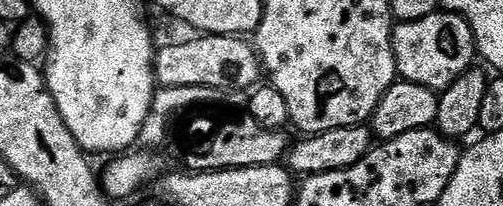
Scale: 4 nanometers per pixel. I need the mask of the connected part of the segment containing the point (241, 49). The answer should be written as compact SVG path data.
M198 35L195 38L195 41L178 41L163 49L161 46L155 52L154 79L161 88L212 87L227 91L246 91L259 84L264 73L262 61L249 40L241 36Z

